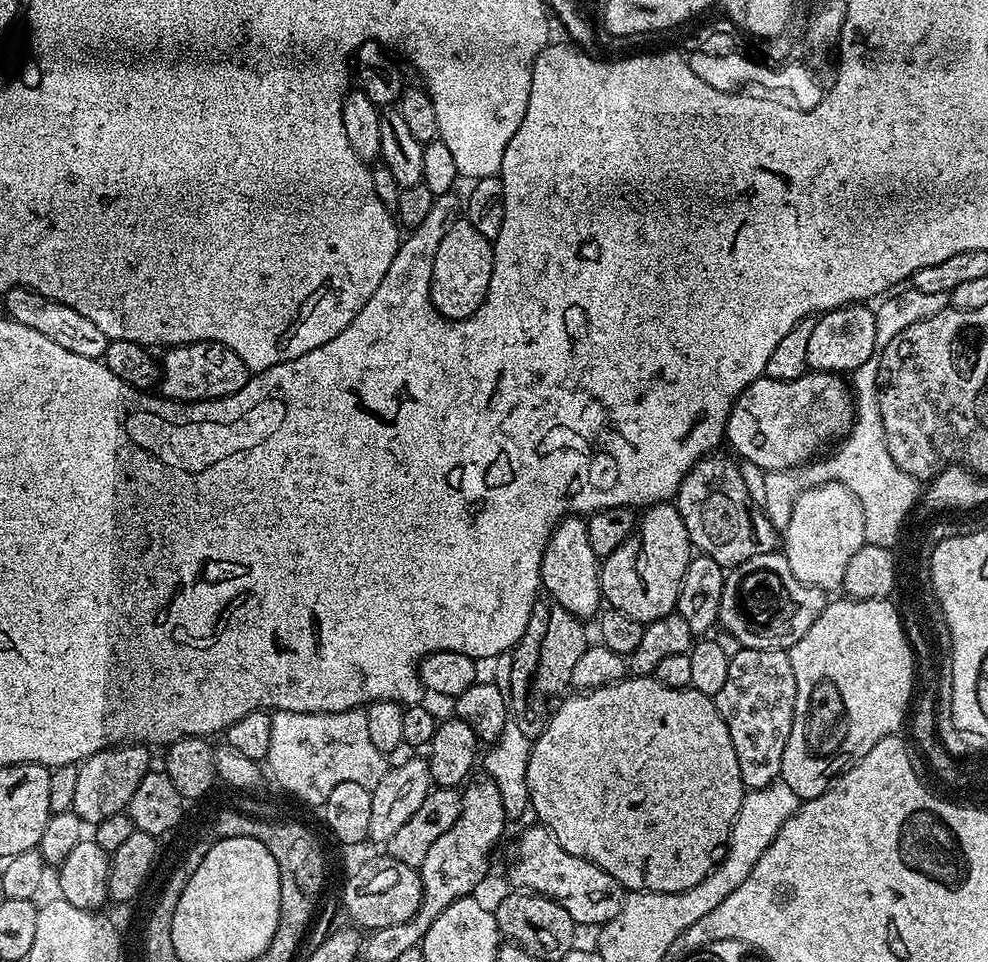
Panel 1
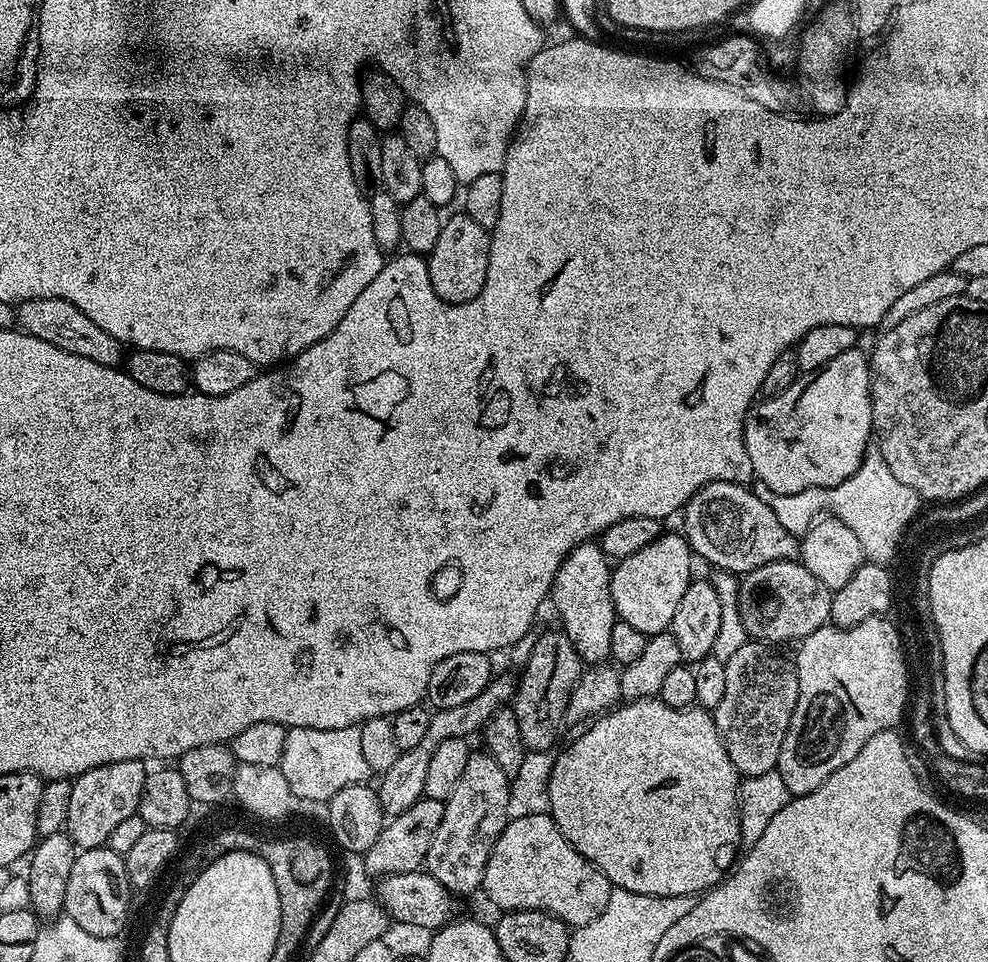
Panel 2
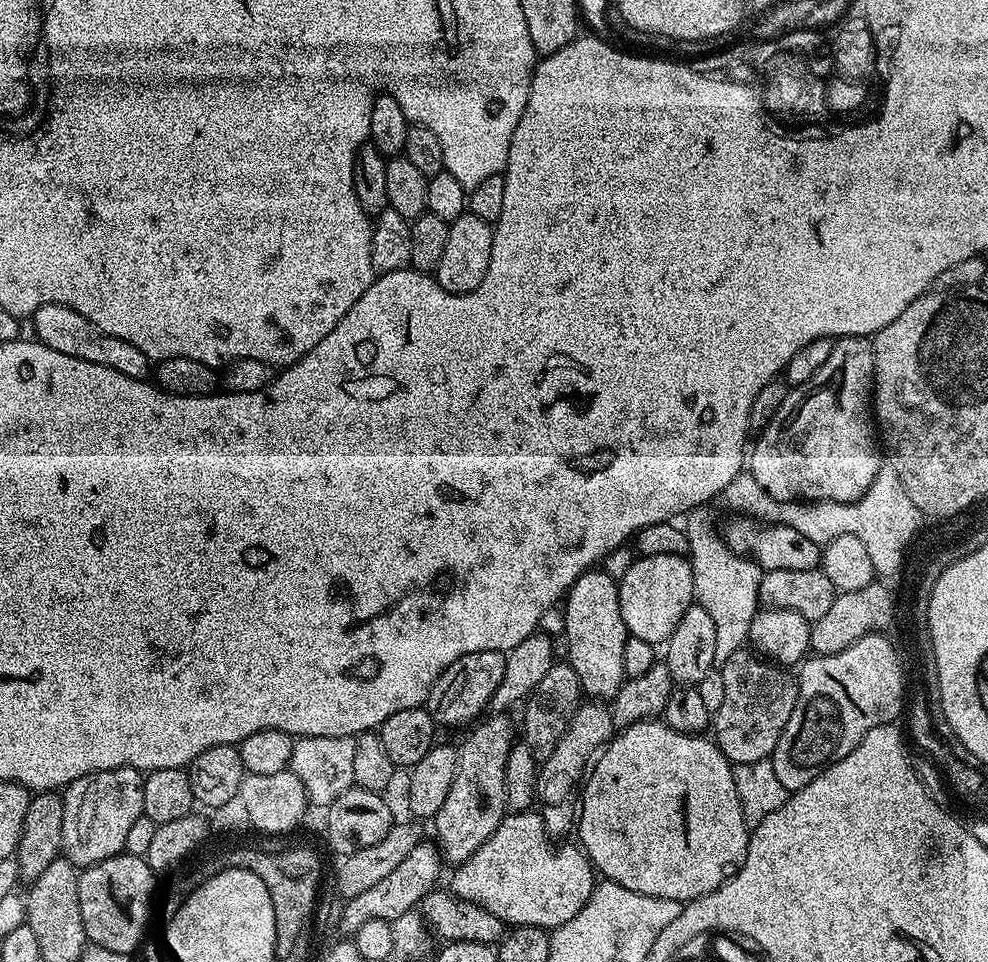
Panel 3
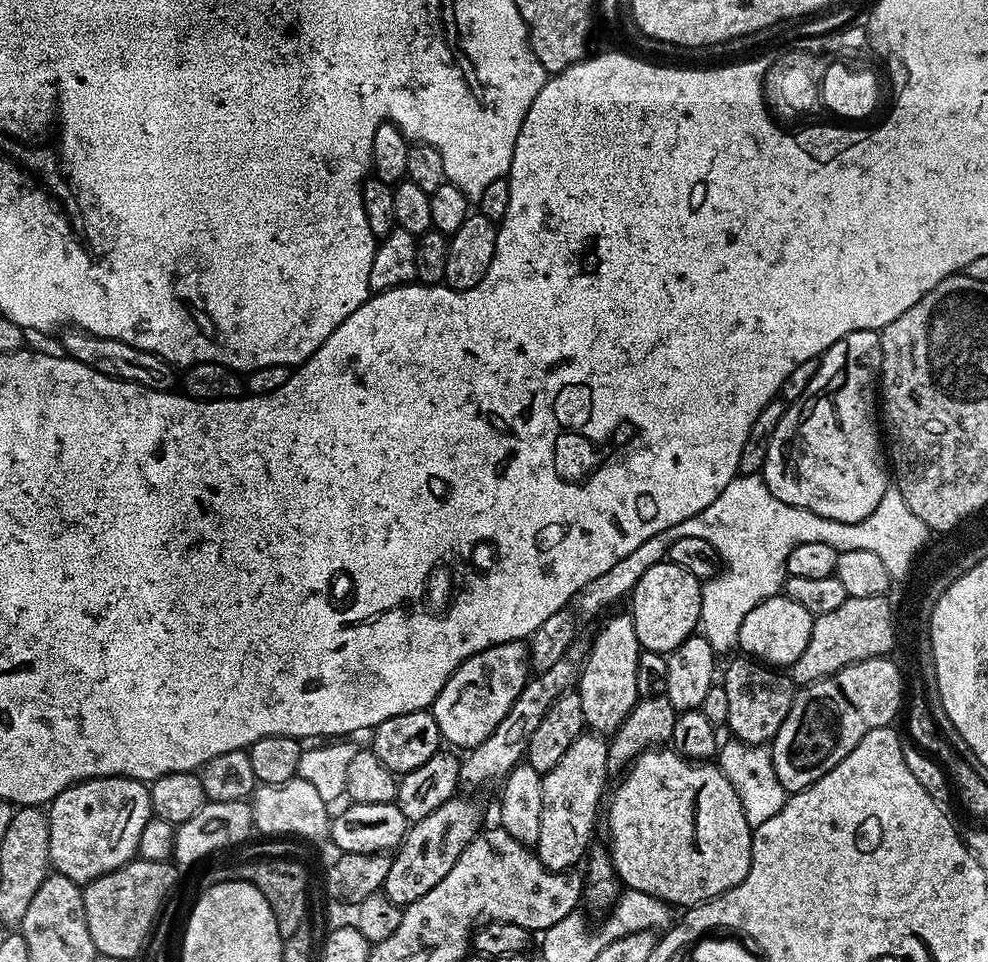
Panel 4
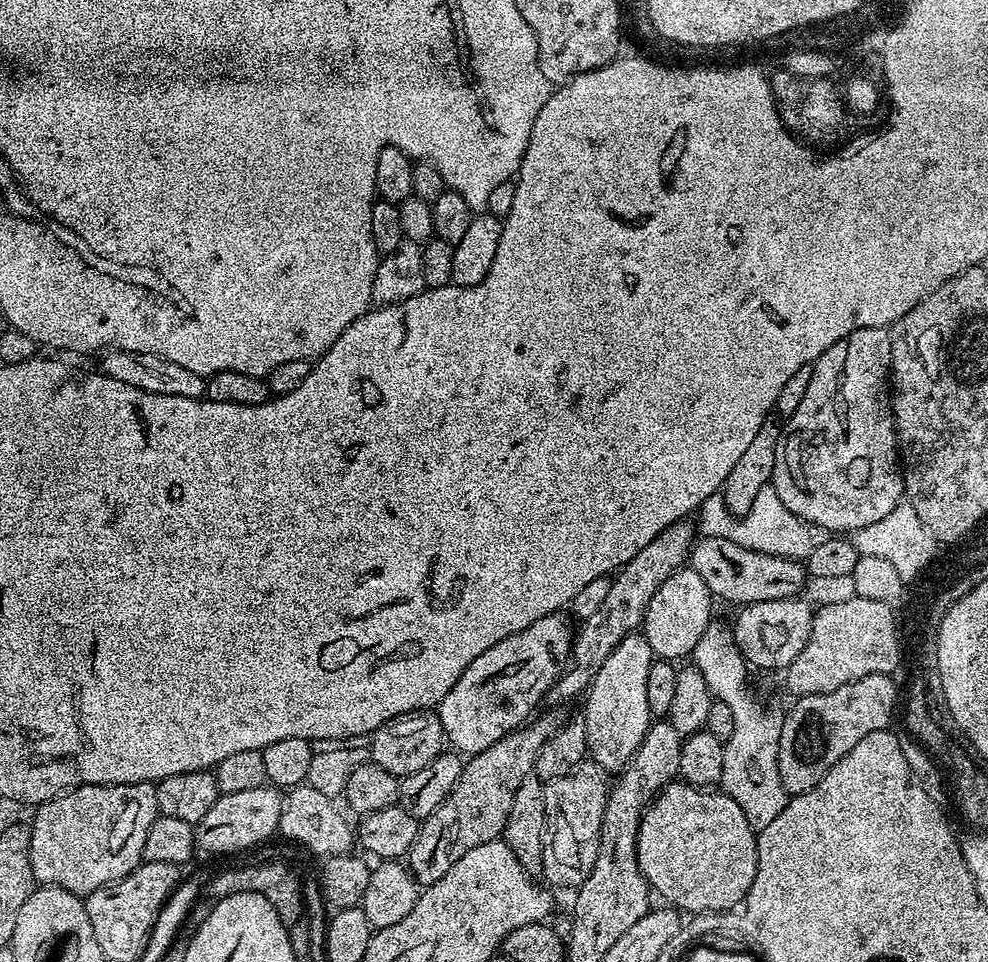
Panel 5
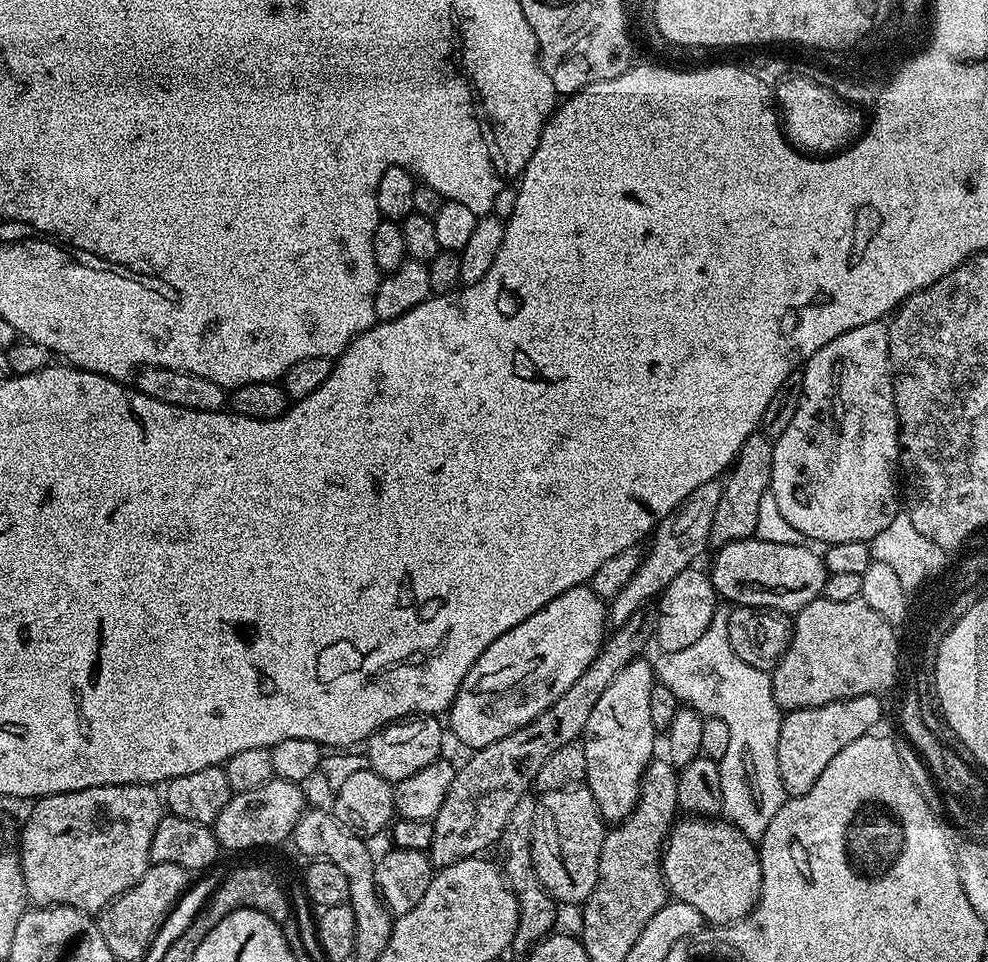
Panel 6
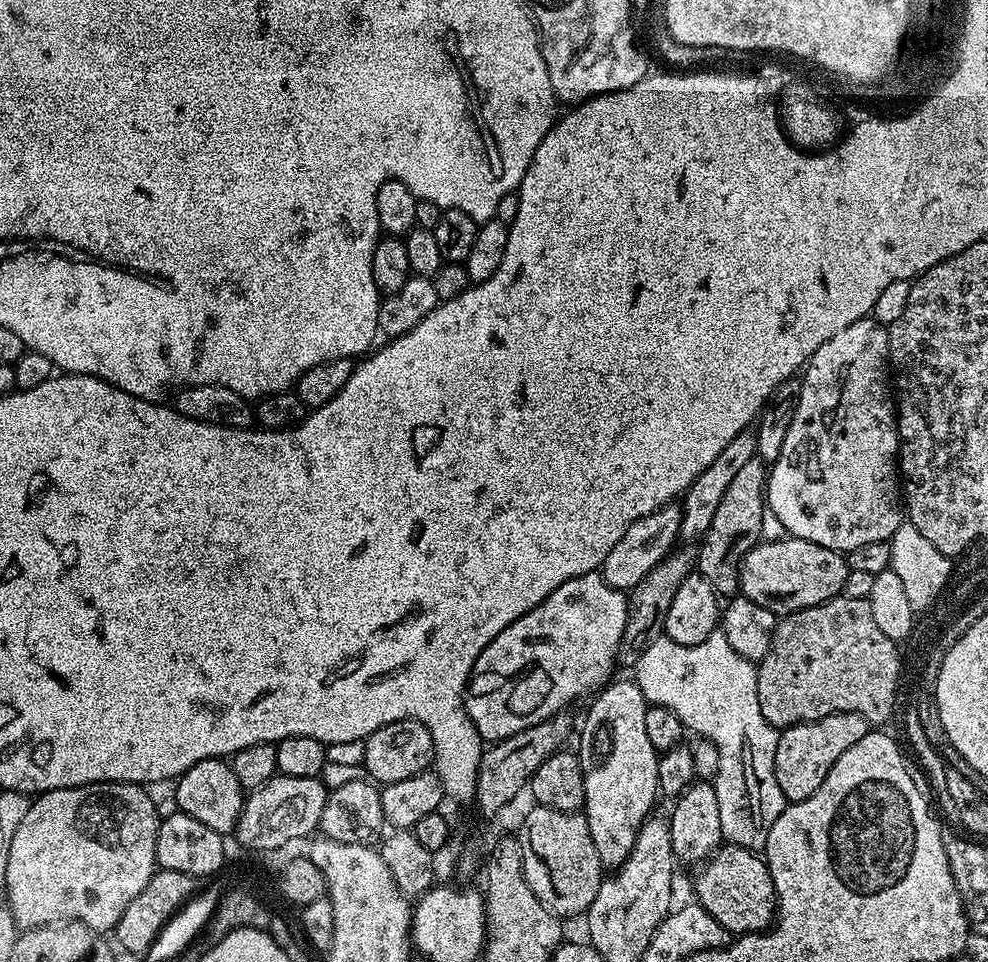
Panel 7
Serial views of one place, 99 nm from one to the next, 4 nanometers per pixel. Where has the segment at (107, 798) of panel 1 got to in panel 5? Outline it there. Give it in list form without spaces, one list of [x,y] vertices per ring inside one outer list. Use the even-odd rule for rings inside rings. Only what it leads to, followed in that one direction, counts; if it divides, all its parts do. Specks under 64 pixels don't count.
[[[91,784],[64,792],[39,805],[30,819],[32,838],[30,858],[32,869],[41,885],[70,890],[81,898],[107,884],[115,884],[130,874],[144,860],[142,846],[146,833],[157,818],[156,784]]]

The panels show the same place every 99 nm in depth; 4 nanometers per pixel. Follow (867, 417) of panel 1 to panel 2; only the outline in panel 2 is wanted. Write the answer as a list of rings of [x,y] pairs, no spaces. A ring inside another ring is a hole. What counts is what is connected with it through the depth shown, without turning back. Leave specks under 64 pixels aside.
[[[876,450],[869,451],[858,466],[858,470],[854,474],[850,474],[850,478],[846,478],[846,482],[842,482],[833,488],[807,488],[799,491],[798,494],[779,495],[769,488],[761,487],[758,493],[762,502],[772,508],[786,530],[797,536],[805,534],[825,514],[831,514],[837,520],[840,520],[846,514],[846,522],[852,522],[854,514],[874,514],[870,510],[874,508],[872,504],[874,504],[876,498],[896,498],[896,500],[900,500],[900,504],[904,504],[904,510],[900,510],[898,514],[906,512],[906,516],[908,516],[908,512],[915,512],[910,506],[912,502],[908,502],[910,490],[900,490],[898,478],[894,478],[890,466],[886,466],[886,462],[880,457],[879,451]]]

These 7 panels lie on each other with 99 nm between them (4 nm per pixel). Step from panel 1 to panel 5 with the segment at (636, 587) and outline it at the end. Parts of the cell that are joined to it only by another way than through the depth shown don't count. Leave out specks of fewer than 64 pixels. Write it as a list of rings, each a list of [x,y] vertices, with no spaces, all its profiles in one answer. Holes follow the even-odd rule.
[[[691,566],[670,574],[670,578],[666,578],[666,582],[662,582],[662,586],[658,586],[650,598],[644,615],[642,634],[646,642],[650,642],[653,657],[669,662],[680,662],[683,656],[684,659],[691,657],[698,646],[698,638],[702,638],[702,634],[706,634],[706,626],[713,623],[712,603],[712,592]]]

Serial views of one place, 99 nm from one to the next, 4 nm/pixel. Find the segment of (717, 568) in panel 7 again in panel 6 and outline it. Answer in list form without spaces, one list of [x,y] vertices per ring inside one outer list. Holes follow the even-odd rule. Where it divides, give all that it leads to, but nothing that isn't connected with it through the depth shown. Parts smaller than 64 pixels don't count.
[[[763,434],[746,438],[723,481],[724,489],[714,514],[714,526],[710,526],[710,541],[713,545],[729,544],[756,536],[759,502],[772,483],[772,445],[773,441]]]

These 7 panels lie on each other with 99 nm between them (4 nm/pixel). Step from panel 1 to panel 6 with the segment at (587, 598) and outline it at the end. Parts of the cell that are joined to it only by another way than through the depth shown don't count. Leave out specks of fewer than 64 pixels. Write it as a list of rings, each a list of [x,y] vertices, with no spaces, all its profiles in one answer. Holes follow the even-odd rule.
[[[641,658],[634,662],[630,662],[630,666],[625,666],[625,668],[615,676],[614,682],[610,682],[610,686],[606,686],[606,691],[603,692],[602,698],[598,698],[598,703],[594,705],[594,710],[590,714],[590,722],[586,722],[586,730],[582,737],[582,747],[584,749],[584,757],[586,758],[584,780],[586,781],[586,786],[594,794],[601,818],[606,822],[619,822],[624,820],[625,817],[632,812],[636,805],[636,798],[640,793],[640,784],[644,780],[644,772],[654,759],[654,753],[652,753],[652,751],[656,748],[656,736],[658,736],[657,728],[655,728],[650,722],[650,690],[654,683],[654,668],[651,663],[647,664],[646,661],[647,659]]]

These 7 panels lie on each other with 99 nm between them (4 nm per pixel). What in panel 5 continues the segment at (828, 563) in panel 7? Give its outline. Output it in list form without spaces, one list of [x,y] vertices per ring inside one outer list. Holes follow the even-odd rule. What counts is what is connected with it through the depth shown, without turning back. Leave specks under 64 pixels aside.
[[[705,536],[697,539],[692,545],[690,566],[698,574],[698,578],[706,582],[713,597],[720,599],[721,596],[735,606],[790,600],[799,597],[806,588],[806,568],[801,561],[744,549],[722,537]]]

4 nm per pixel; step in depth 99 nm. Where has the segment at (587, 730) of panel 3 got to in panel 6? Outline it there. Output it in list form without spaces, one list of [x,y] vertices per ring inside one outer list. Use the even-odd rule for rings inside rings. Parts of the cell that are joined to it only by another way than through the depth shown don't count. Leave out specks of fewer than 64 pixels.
[[[573,786],[540,792],[535,801],[532,858],[540,887],[561,905],[583,905],[598,882],[600,847],[606,831],[606,821],[600,816],[594,794],[587,786]]]

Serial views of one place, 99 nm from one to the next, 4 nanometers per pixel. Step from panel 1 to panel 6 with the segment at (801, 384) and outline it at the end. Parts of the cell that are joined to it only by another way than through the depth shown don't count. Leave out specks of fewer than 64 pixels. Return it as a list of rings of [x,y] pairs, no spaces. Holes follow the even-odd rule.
[[[883,323],[858,326],[854,330],[846,330],[834,342],[826,342],[822,350],[818,350],[804,365],[804,385],[798,402],[798,410],[790,426],[782,435],[775,437],[772,445],[772,483],[770,491],[778,502],[778,509],[787,522],[800,532],[805,541],[815,542],[820,546],[837,544],[838,542],[871,542],[882,530],[892,528],[897,519],[896,500],[898,504],[898,461],[900,458],[900,423],[896,417],[896,403],[892,389],[892,363],[890,362],[890,346],[888,345],[888,329]]]

